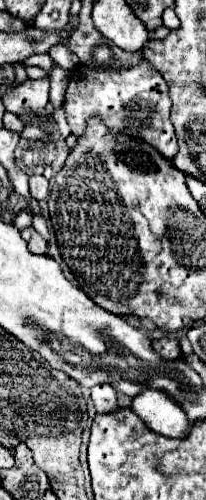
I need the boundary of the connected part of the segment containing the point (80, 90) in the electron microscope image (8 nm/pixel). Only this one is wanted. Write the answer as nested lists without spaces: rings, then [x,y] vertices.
[[[147,61],[111,71],[75,69],[65,93],[63,107],[75,137],[83,135],[85,123],[91,115],[101,115],[111,131],[121,131],[121,127],[133,129],[139,139],[153,145],[163,157],[173,159],[177,153],[177,139],[169,119],[171,99],[167,97],[167,83]]]

